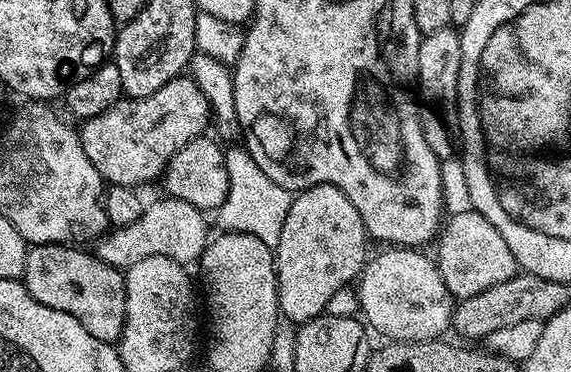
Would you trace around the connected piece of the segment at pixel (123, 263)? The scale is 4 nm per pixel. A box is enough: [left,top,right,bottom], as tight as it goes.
[95,195,211,271]

